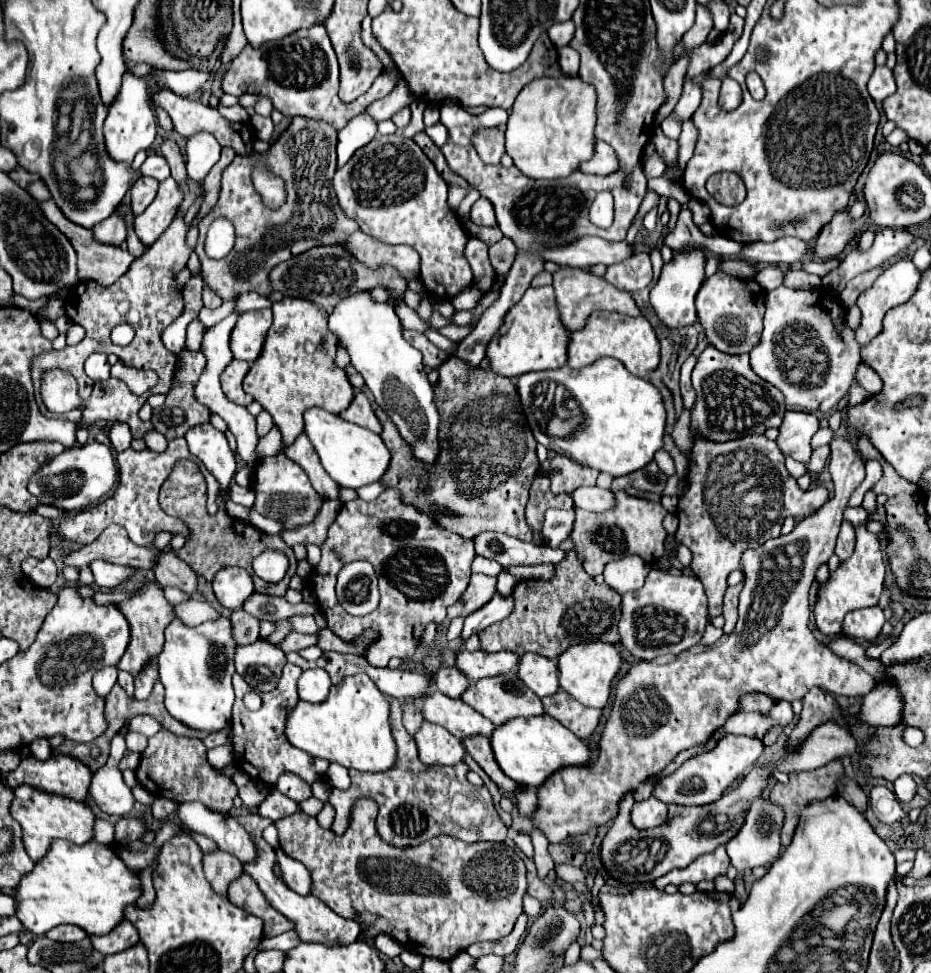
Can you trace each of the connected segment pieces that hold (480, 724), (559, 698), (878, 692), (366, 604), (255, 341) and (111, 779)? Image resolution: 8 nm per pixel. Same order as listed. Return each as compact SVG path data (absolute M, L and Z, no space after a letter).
M437 690L423 698L423 718L447 728L459 740L469 736L491 738L495 726L459 698L449 698Z
M559 690L557 694L543 698L543 706L549 716L559 720L565 728L569 728L579 738L589 738L599 726L599 720L603 716L601 710L583 706L565 690Z
M875 686L863 700L857 720L861 724L895 724L901 718L901 696L889 686Z
M365 560L349 562L341 568L337 580L337 600L353 616L365 616L379 606L377 574Z
M271 310L243 312L231 334L233 358L253 364L263 350L263 342L271 322L273 322Z
M115 736L111 742L111 754L107 764L95 772L89 786L89 800L95 802L103 814L109 816L127 816L135 804L135 798L119 772L119 762L125 750L125 738Z

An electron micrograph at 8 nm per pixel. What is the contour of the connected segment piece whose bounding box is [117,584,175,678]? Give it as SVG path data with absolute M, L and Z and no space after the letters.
M147 584L131 600L119 604L119 608L125 614L125 618L129 620L129 624L131 624L133 638L129 642L129 650L123 654L117 668L125 670L133 678L137 678L143 672L143 668L161 654L161 650L163 650L163 630L175 618L175 612L173 612L173 606L165 600L165 596L161 592L161 586L157 586L157 584Z

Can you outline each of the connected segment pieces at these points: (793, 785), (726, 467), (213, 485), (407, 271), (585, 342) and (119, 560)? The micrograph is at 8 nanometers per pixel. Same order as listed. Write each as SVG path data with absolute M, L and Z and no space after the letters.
M839 760L829 762L817 770L789 774L789 784L775 784L771 790L771 802L781 806L785 820L781 826L781 846L787 848L797 826L799 814L807 802L825 800L837 794L837 782L843 778L843 766Z
M697 434L687 482L689 488L679 498L677 506L679 528L675 538L693 554L689 566L705 586L709 598L709 620L721 614L727 576L741 566L741 554L749 548L759 548L769 538L777 538L787 516L803 520L829 500L825 488L799 488L797 480L785 468L785 456L779 446L773 440L767 440L765 434L727 442L711 442Z
M199 462L199 468L201 468L201 472L203 472L203 476L205 476L206 486L207 486L207 511L209 514L215 514L219 508L217 508L217 496L219 496L219 490L221 490L221 486L219 486L219 482L209 474L209 470L205 470L205 466L201 466L201 462Z
M353 232L345 242L345 250L353 254L359 262L363 262L371 270L379 270L383 266L395 268L407 282L417 278L419 274L419 254L411 246L381 246L381 242L373 242L363 232Z
M601 312L601 314L593 314L593 318L589 318L589 326L585 326L585 330L577 330L571 334L567 366L583 368L605 356L621 360L631 374L635 374L639 378L647 378L647 374L659 366L659 340L657 340L655 330L651 328L649 320L645 316L625 318L625 314L621 316L621 314Z
M109 526L103 530L103 534L91 542L89 546L83 546L81 550L69 554L65 558L65 566L77 566L85 568L93 560L105 560L111 564L123 564L123 566L133 566L133 568L153 568L157 552L153 548L139 548L135 546L123 526Z

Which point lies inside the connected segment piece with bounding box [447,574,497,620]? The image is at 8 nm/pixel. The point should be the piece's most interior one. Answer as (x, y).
(481, 589)

